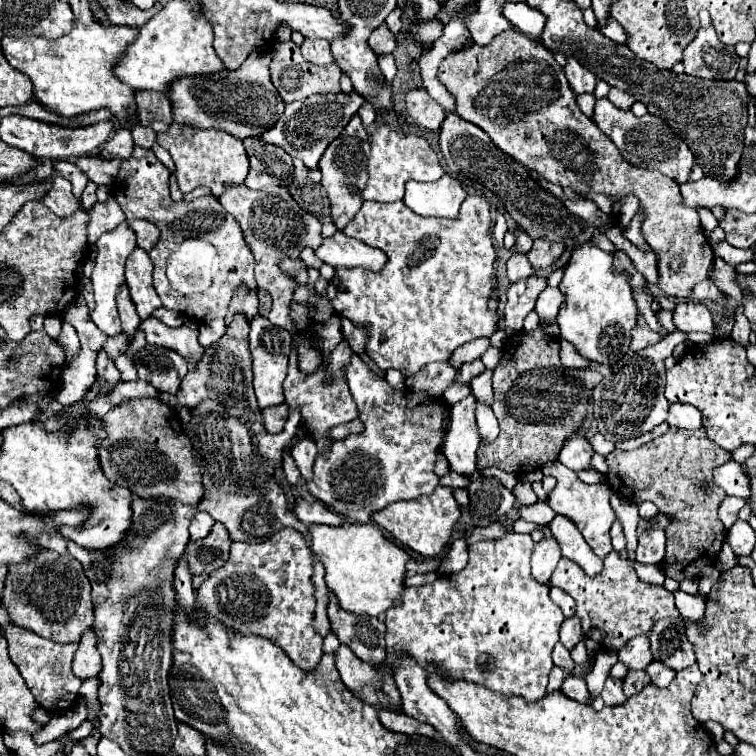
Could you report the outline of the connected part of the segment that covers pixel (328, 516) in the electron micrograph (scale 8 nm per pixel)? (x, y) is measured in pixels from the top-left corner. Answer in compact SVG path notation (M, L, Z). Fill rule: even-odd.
M297 502L295 506L295 516L303 522L303 524L327 524L327 526L341 526L343 524L343 516L335 514L333 510L325 508L319 502Z

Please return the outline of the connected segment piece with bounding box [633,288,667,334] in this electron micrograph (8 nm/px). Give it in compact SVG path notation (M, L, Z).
M635 288L635 290L633 290L633 298L637 300L637 308L639 308L639 312L645 316L645 322L649 324L649 328L655 330L655 332L659 332L659 334L667 334L667 332L659 326L659 322L657 322L657 318L655 318L655 312L651 310L651 296L649 296L645 290Z

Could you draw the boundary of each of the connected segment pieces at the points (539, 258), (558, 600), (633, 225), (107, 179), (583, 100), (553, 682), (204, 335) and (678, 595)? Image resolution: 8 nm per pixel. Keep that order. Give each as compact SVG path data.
M539 238L533 242L533 248L529 250L527 258L535 270L541 270L541 268L555 264L555 260L561 256L561 252L563 252L561 242L549 242L545 238Z
M550 587L550 598L561 608L565 616L573 616L575 614L575 601L560 588Z
M640 206L636 214L628 224L626 230L624 231L624 235L638 249L643 251L652 251L651 247L647 244L641 232L641 225L643 219L644 219L644 213Z
M83 156L83 158L75 158L73 164L77 168L81 168L87 178L95 184L111 184L117 176L117 170L121 166L121 160L115 158L115 160L99 160L99 158L93 158L93 156Z
M581 94L581 96L577 96L577 106L581 108L581 112L585 114L585 116L593 116L593 106L595 106L595 96L593 94Z
M553 668L551 672L549 672L549 684L547 684L547 694L551 694L551 692L555 692L555 690L559 690L561 686L561 682L565 680L565 676L567 676L567 670L561 670L561 668Z
M213 320L207 324L199 326L198 340L203 346L211 346L215 342L219 342L219 338L225 334L225 324L223 320Z
M679 590L679 592L675 592L675 604L677 604L679 614L685 620L699 620L701 614L705 616L705 602L703 602L701 594L691 596L691 594L685 594Z

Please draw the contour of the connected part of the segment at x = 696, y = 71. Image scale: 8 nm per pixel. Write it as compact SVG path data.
M699 14L701 28L695 40L685 48L685 74L707 80L733 80L739 70L739 56L733 46L717 42L717 34L711 26L709 14Z

